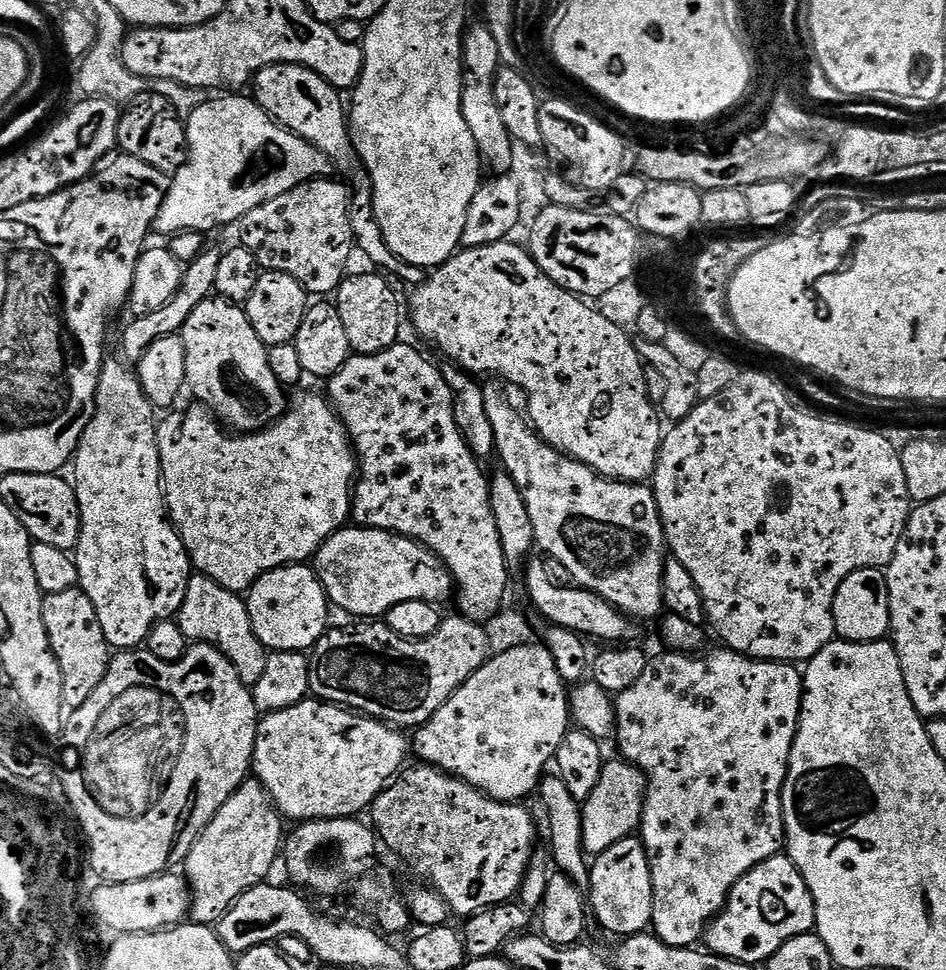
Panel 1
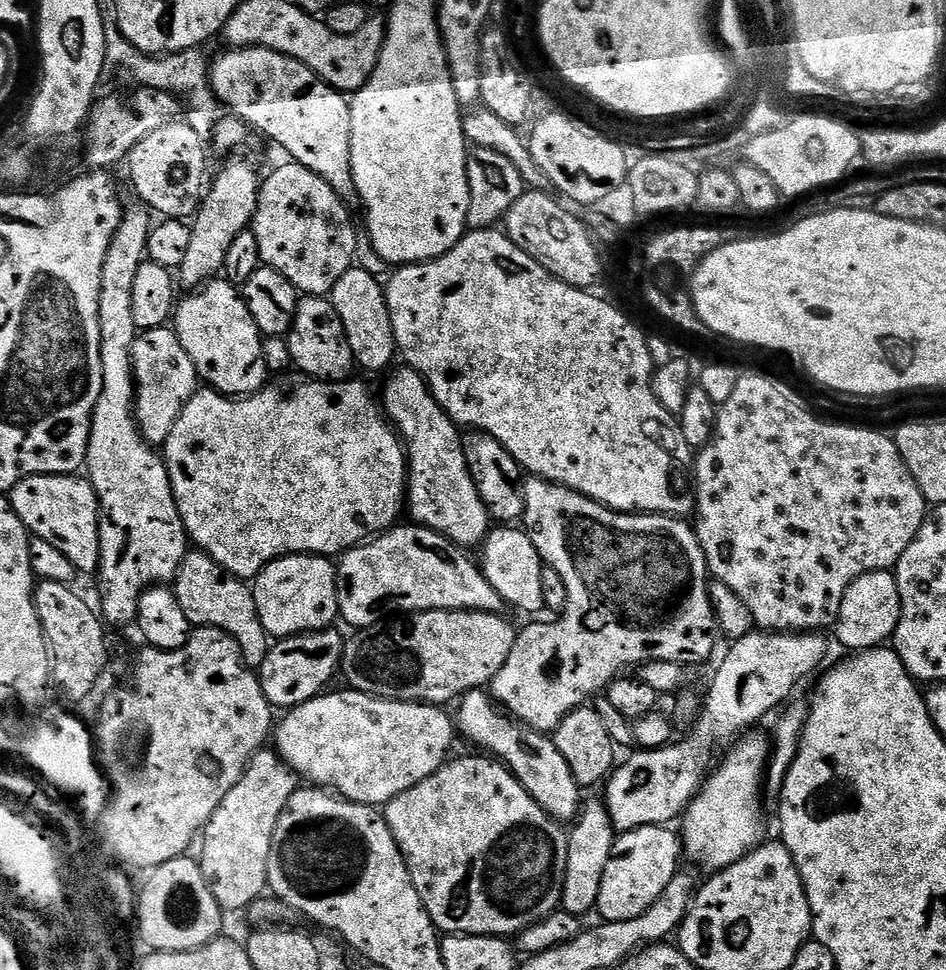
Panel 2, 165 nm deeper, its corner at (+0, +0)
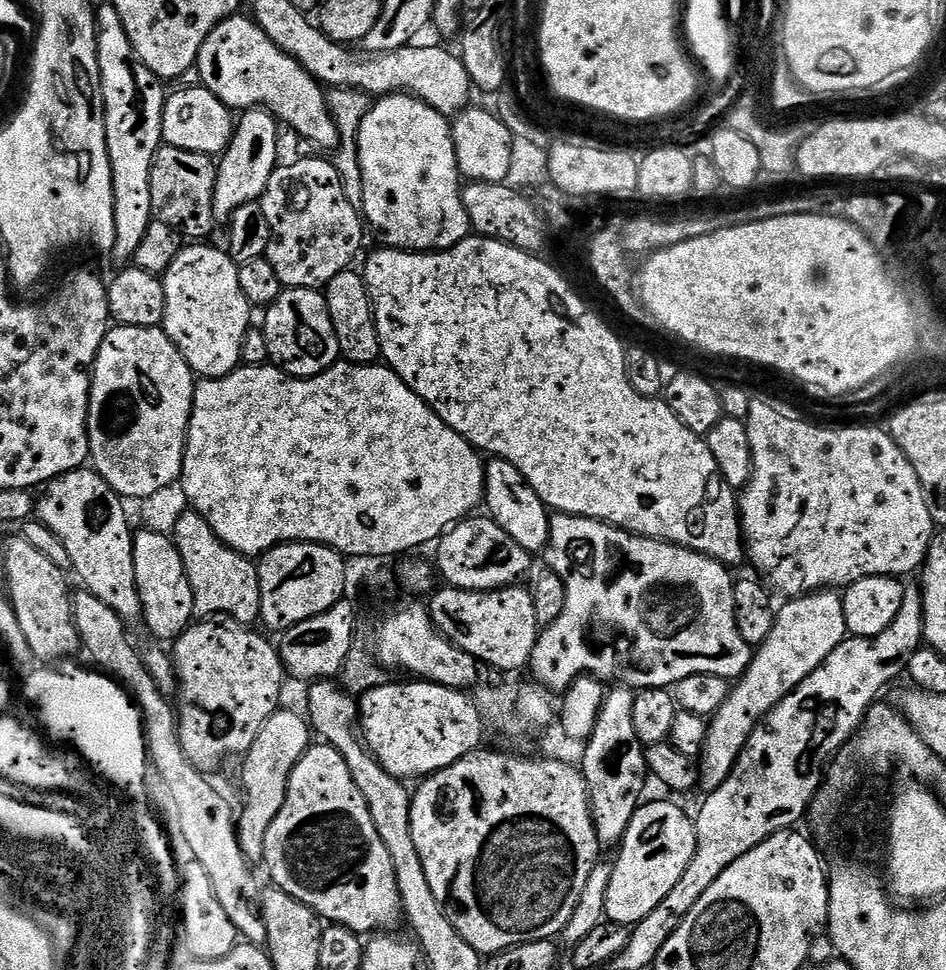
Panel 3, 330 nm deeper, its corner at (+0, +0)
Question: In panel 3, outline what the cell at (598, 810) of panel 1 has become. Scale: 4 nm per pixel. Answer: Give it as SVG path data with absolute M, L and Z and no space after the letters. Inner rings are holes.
M821 590L807 596L793 597L777 609L774 629L766 642L760 644L753 653L752 662L743 676L729 691L728 698L711 717L708 724L707 740L698 762L698 782L703 791L717 789L732 773L737 758L744 752L750 734L778 702L789 696L802 681L809 677L838 648L849 635L843 597L834 590Z

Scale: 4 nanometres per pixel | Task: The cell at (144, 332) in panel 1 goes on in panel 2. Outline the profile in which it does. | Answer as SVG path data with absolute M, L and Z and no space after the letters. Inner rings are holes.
M232 160L217 176L215 173L191 221L190 247L182 266L178 269L178 280L183 287L185 284L188 290L199 289L205 282L223 273L226 254L230 251L234 238L249 231L258 206L261 183L261 173L256 173L255 166L247 164L244 160Z

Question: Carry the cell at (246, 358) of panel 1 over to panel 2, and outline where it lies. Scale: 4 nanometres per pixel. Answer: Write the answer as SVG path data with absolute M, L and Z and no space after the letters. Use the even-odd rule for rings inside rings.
M213 278L195 294L188 294L185 300L183 297L174 309L174 331L182 342L182 350L190 354L197 377L207 387L225 396L243 398L254 395L269 383L262 333L254 318L250 318L250 310L237 285Z

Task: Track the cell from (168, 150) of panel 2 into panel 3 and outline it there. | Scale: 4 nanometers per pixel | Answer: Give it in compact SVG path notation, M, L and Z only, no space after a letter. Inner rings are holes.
M161 146L150 170L150 198L155 219L174 226L174 230L189 241L207 241L212 227L218 224L214 210L217 167L213 157Z

